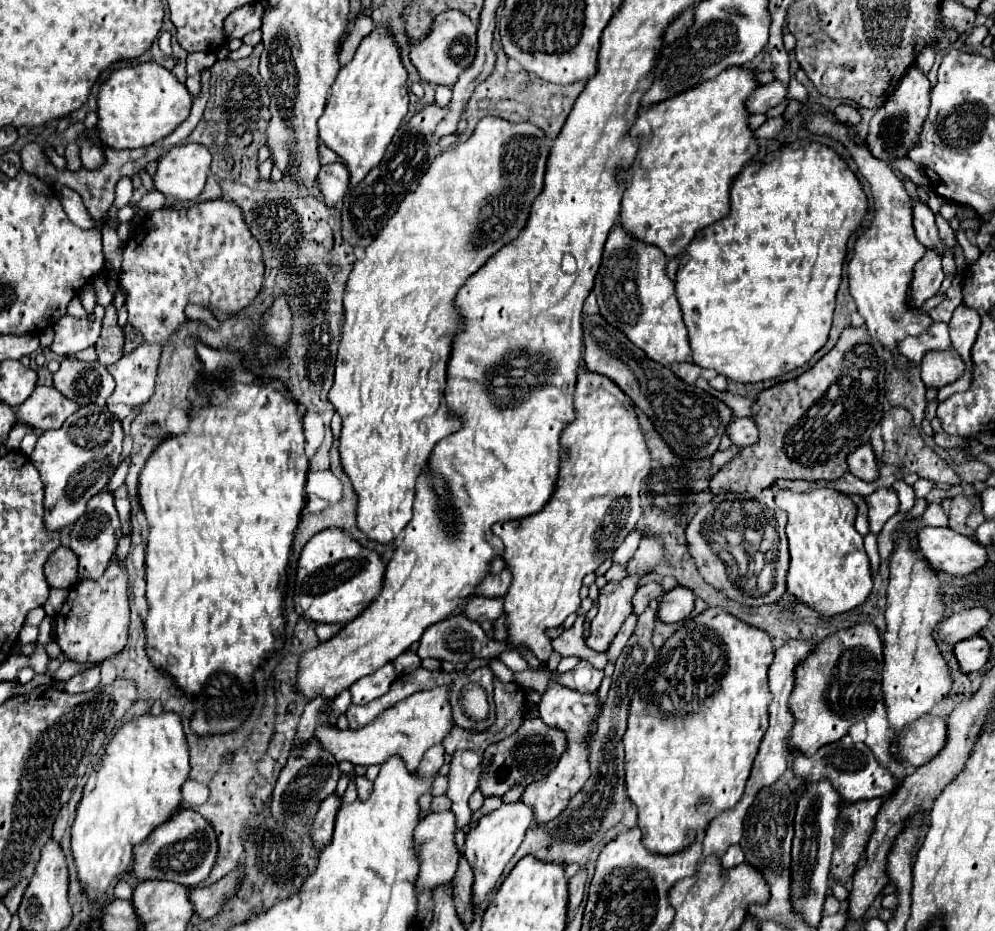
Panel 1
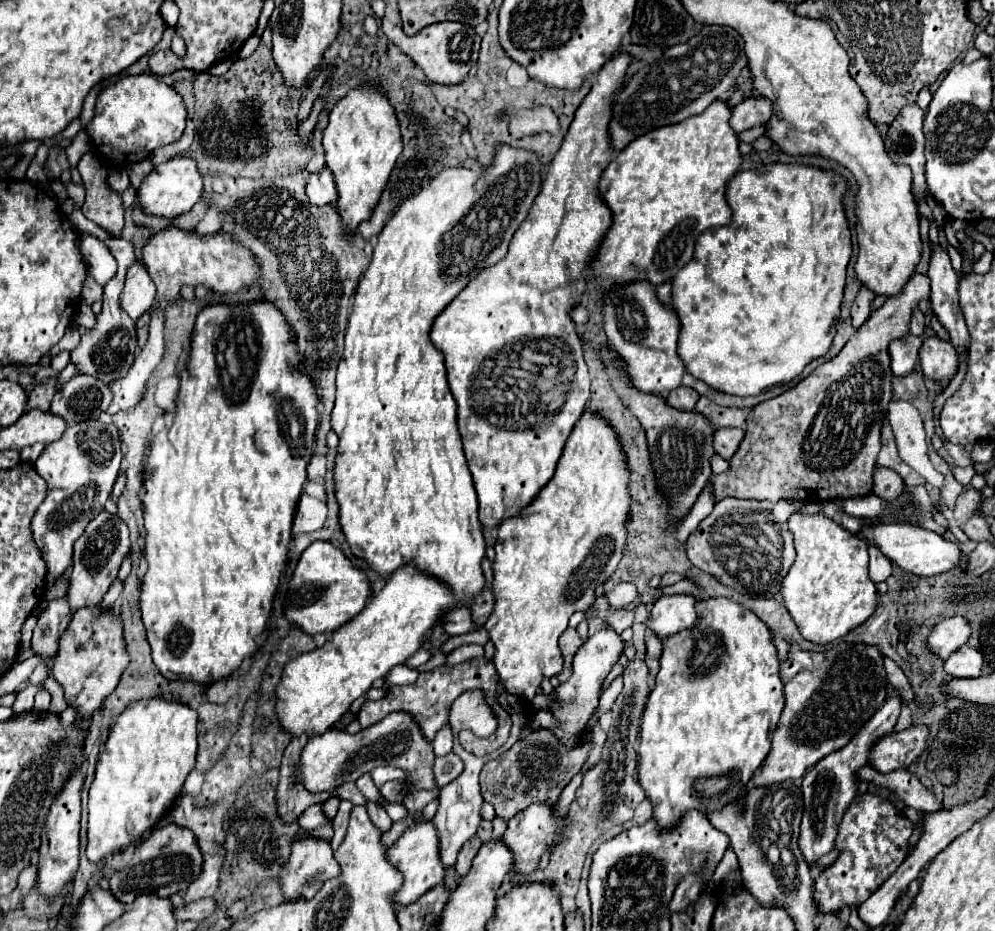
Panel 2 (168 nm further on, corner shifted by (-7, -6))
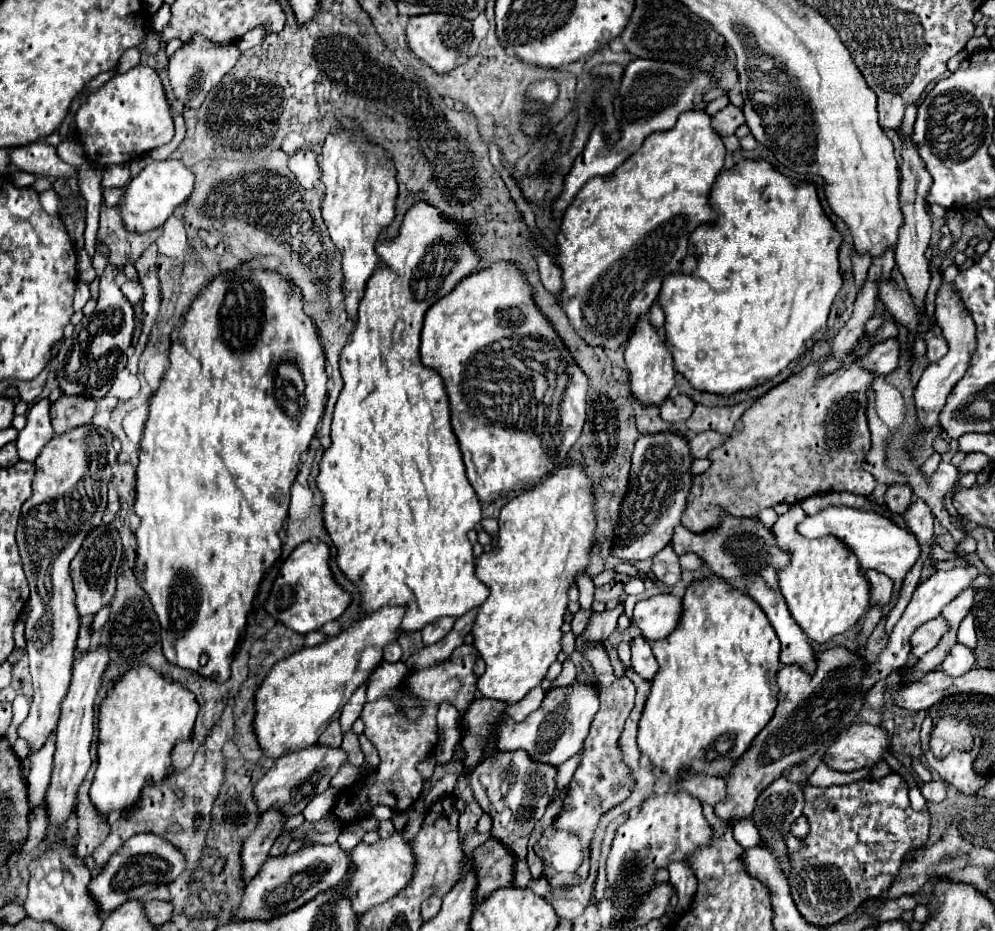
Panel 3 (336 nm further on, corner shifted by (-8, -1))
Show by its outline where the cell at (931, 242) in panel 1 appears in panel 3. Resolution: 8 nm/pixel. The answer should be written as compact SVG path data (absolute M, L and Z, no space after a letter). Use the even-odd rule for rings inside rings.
M946 283L940 285L938 299L936 299L936 321L938 321L938 327L942 329L944 337L948 339L950 351L946 353L944 359L932 363L924 371L922 379L918 381L918 387L916 387L916 393L914 393L914 403L916 403L916 417L918 417L920 433L926 433L938 421L938 415L940 415L940 411L942 411L942 407L946 403L946 397L950 395L950 391L958 383L958 379L966 373L970 355L972 355L972 351L976 347L974 321L972 321L970 313L962 307L962 303L956 297L956 291L952 289L952 285L946 285Z

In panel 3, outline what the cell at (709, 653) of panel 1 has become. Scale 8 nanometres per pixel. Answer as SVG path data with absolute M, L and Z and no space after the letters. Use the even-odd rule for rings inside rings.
M694 581L688 585L684 597L682 597L682 615L680 623L672 631L670 637L662 641L652 643L652 653L658 659L658 673L652 681L652 691L648 695L646 707L642 711L642 717L638 721L638 747L642 755L648 755L654 767L660 767L666 771L672 781L678 781L678 771L688 765L694 773L708 773L708 775L726 775L726 771L734 765L738 757L744 755L744 751L750 747L752 739L762 731L762 727L772 719L774 709L776 709L776 697L778 697L778 683L776 683L776 673L780 667L780 641L774 631L774 627L768 623L768 617L764 615L762 607L744 591L736 589L734 585L704 585L704 581Z

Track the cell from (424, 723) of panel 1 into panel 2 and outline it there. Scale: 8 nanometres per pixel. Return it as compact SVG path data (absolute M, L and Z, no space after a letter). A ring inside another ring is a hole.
M395 712L357 734L329 728L319 736L309 738L301 754L299 780L303 780L309 792L327 792L341 782L355 782L361 774L367 774L377 766L395 766L407 772L407 786L411 792L435 790L439 786L433 776L433 764L435 754L431 742L423 736L417 720L411 714Z

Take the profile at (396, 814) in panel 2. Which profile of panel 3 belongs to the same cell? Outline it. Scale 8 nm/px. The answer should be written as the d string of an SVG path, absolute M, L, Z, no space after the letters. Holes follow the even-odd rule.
M400 831L372 845L358 843L350 851L350 861L354 863L354 873L348 875L346 881L342 883L342 895L352 903L352 909L356 909L356 915L364 915L374 905L380 905L392 899L400 889L404 889L412 877L414 863L416 863L412 855L412 847L408 841L402 839Z

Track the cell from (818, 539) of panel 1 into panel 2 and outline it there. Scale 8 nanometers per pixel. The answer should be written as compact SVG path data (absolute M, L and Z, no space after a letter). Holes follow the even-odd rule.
M823 512L791 514L789 516L789 530L795 536L797 558L795 558L789 574L785 576L785 580L781 584L783 602L785 602L787 610L791 612L795 624L799 626L799 632L807 640L811 640L811 642L833 642L833 640L845 636L855 626L863 624L873 614L873 610L877 606L879 592L877 592L877 586L869 578L869 572L867 572L867 562L869 562L867 542L863 538L859 538L857 534L839 526L835 520L827 518Z

